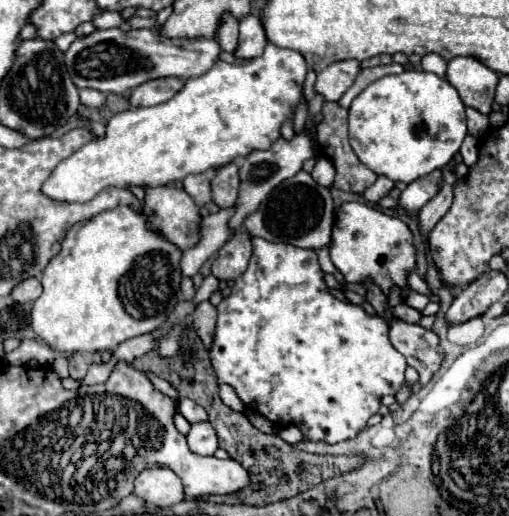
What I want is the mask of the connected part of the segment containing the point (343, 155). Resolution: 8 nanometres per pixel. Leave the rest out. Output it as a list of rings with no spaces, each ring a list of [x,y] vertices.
[[[324,103],[322,107],[322,121],[318,125],[318,131],[316,131],[316,139],[318,139],[318,147],[320,151],[332,159],[332,163],[336,165],[336,179],[334,179],[334,187],[336,189],[342,189],[342,191],[352,191],[352,193],[362,193],[364,189],[368,189],[370,185],[374,185],[376,181],[376,173],[370,171],[358,157],[356,153],[352,151],[350,143],[348,143],[348,111],[344,107],[340,107],[338,103]]]

